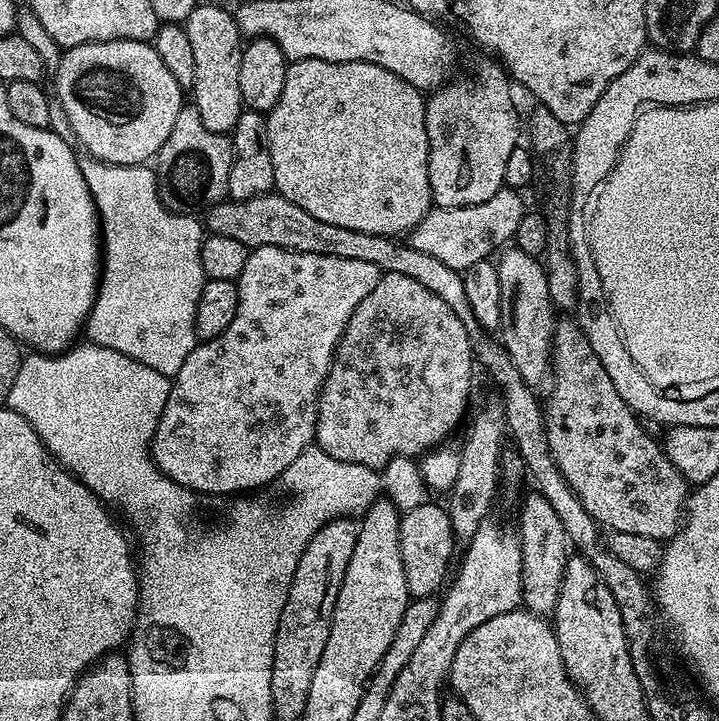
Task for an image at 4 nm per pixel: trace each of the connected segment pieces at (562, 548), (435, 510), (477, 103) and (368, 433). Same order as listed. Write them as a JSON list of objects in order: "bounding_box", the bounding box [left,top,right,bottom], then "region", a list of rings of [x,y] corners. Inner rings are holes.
[{"bounding_box":[518,492,570,617],"region":[[[529,492],[529,496],[520,504],[520,528],[518,527],[520,549],[524,555],[522,604],[527,611],[547,617],[556,610],[562,578],[570,559],[570,541],[566,526],[562,526],[562,518],[558,518],[558,510],[550,507],[550,502],[546,502],[541,492]]]},{"bounding_box":[400,502,458,598],"region":[[[425,502],[414,506],[400,517],[400,553],[402,566],[406,570],[408,594],[412,598],[435,597],[449,583],[450,573],[454,568],[452,555],[458,547],[456,535],[450,526],[447,511],[441,505],[439,508],[432,503]],[[448,571],[450,571],[449,576]]]},{"bounding_box":[424,60,522,208],"region":[[[492,60],[481,62],[473,80],[453,79],[427,97],[424,117],[430,186],[435,207],[464,208],[468,204],[486,202],[486,198],[494,198],[494,194],[505,187],[506,161],[510,158],[510,150],[517,148],[522,140],[522,116],[516,113],[516,104],[512,101],[513,85],[504,65]]]},{"bounding_box":[314,273,474,470],"region":[[[383,273],[378,286],[374,286],[374,290],[370,290],[370,294],[366,294],[366,298],[358,302],[358,310],[354,310],[354,314],[350,314],[350,322],[346,322],[346,330],[336,347],[328,377],[324,379],[324,385],[320,387],[320,400],[316,404],[314,444],[340,462],[357,463],[358,466],[377,470],[384,468],[396,456],[419,458],[425,452],[441,447],[447,441],[444,439],[459,426],[460,419],[468,408],[468,395],[472,392],[472,364],[474,368],[472,343],[468,341],[466,326],[462,326],[458,314],[454,314],[454,310],[450,310],[450,306],[446,306],[446,302],[442,302],[438,294],[426,290],[422,282],[414,282],[414,278],[406,278],[406,274]]]}]

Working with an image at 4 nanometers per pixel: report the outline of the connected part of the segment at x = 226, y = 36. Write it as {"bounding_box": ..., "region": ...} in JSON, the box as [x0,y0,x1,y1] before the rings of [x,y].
{"bounding_box":[183,3,244,133],"region":[[[197,3],[196,9],[183,21],[190,50],[194,53],[194,82],[190,96],[194,107],[202,114],[206,130],[231,133],[244,108],[242,90],[238,90],[238,66],[242,66],[242,33],[237,17],[216,4]]]}

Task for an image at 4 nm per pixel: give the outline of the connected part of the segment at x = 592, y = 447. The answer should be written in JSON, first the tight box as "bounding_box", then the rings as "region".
{"bounding_box":[542,319,690,542],"region":[[[561,319],[556,325],[552,336],[551,384],[548,404],[546,400],[542,408],[545,436],[554,462],[558,470],[562,470],[562,478],[566,478],[570,490],[578,494],[582,506],[586,506],[597,524],[612,532],[646,534],[646,538],[661,542],[671,540],[685,515],[690,485],[678,470],[674,470],[674,462],[664,453],[661,441],[657,437],[655,440],[643,428],[641,417],[622,402],[618,390],[614,390],[614,382],[610,382],[602,362],[598,362],[598,354],[594,354],[590,342],[586,342],[586,334],[582,334],[575,319]]]}

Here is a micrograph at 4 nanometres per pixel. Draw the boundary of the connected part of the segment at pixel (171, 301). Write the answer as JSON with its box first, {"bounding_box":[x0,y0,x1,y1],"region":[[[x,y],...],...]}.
{"bounding_box":[76,151,206,378],"region":[[[81,151],[77,155],[76,161],[82,170],[82,178],[86,178],[86,186],[92,195],[92,201],[96,203],[96,214],[100,218],[100,234],[102,237],[102,271],[96,290],[96,300],[92,303],[92,312],[86,321],[87,339],[98,346],[106,346],[110,350],[118,350],[118,354],[126,354],[130,358],[150,366],[150,370],[158,370],[158,374],[175,378],[178,370],[182,370],[182,362],[186,362],[186,358],[190,358],[190,350],[194,350],[198,343],[196,327],[194,326],[194,314],[198,310],[198,298],[202,298],[202,286],[206,279],[204,267],[202,266],[202,254],[200,253],[206,235],[205,225],[201,221],[199,224],[196,221],[199,219],[195,215],[172,212],[166,207],[158,194],[155,167],[149,166],[147,163],[111,164],[105,160],[94,158],[89,152],[85,151]]]}

